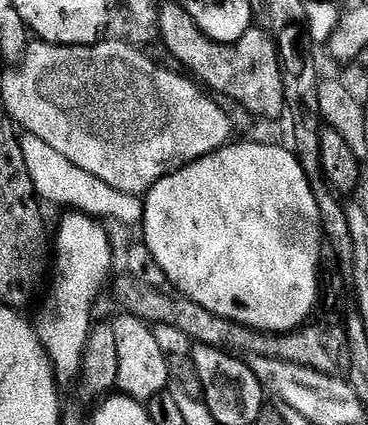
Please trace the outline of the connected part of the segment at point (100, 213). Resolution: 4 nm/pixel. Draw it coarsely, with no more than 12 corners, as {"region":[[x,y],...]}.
{"region":[[38,136],[20,140],[45,203],[97,220],[144,217],[144,198],[82,172]]}

